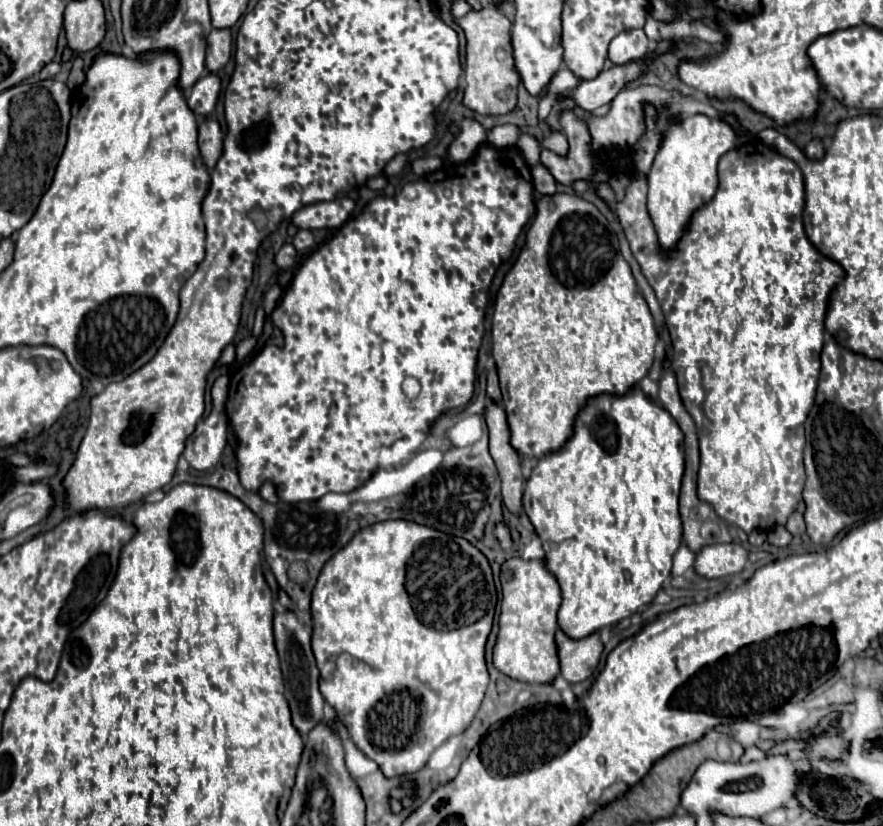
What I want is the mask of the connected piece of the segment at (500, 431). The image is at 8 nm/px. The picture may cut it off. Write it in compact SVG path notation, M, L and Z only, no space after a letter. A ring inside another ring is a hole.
M490 403L484 415L488 423L488 433L490 433L490 455L496 463L496 469L502 481L504 505L514 515L522 515L524 477L520 471L520 455L510 445L510 429L508 429L506 413L498 403Z

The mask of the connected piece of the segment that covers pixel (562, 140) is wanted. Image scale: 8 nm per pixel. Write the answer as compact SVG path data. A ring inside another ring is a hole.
M552 131L546 139L544 139L544 147L558 153L558 155L566 155L568 153L568 141L560 131Z

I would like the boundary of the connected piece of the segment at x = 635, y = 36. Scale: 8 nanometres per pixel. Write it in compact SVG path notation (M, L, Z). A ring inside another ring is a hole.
M630 29L618 33L608 49L608 59L614 65L624 65L628 61L640 59L648 53L648 37L642 29Z

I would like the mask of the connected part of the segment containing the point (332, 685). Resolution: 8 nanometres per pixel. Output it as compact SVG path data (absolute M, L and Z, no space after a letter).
M388 519L362 529L346 547L342 547L324 565L316 587L312 591L312 651L322 675L320 691L324 699L336 709L336 717L348 729L358 749L362 749L370 759L374 759L386 777L414 773L426 765L428 757L436 747L440 747L450 735L462 733L474 719L486 687L488 687L488 667L486 667L486 641L492 631L494 611L496 611L496 587L492 583L492 569L486 555L476 549L464 537L454 537L426 525L404 519Z

